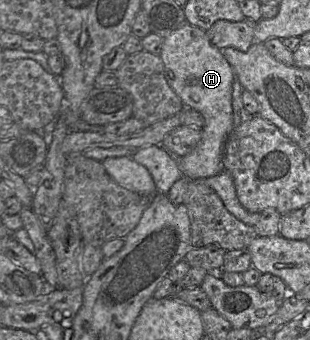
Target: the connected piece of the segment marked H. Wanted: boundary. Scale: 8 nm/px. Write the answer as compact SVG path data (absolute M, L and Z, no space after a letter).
M188 23L163 38L160 58L164 64L167 82L181 99L183 105L200 112L205 118L205 125L202 129L202 138L199 144L190 154L180 159L178 162L179 169L183 177L189 180L205 179L216 176L224 171L222 159L225 143L235 127L232 110L232 85L236 79L234 70L225 59L222 50L216 48L210 42L206 35L206 31Z

